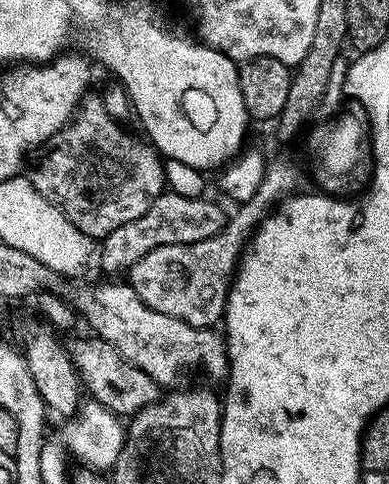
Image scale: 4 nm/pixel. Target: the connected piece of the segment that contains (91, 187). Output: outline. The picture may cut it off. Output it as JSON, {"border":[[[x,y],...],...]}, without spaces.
{"border":[[[86,96],[81,99],[81,104],[69,123],[52,138],[51,145],[38,160],[37,167],[33,171],[29,170],[27,175],[31,184],[51,204],[57,206],[75,228],[81,229],[91,240],[104,240],[111,232],[115,232],[115,228],[119,228],[119,224],[139,220],[139,216],[143,216],[143,212],[147,212],[147,208],[155,204],[160,194],[166,193],[166,163],[152,142],[141,138],[124,130],[109,115],[108,108],[99,99]]]}

